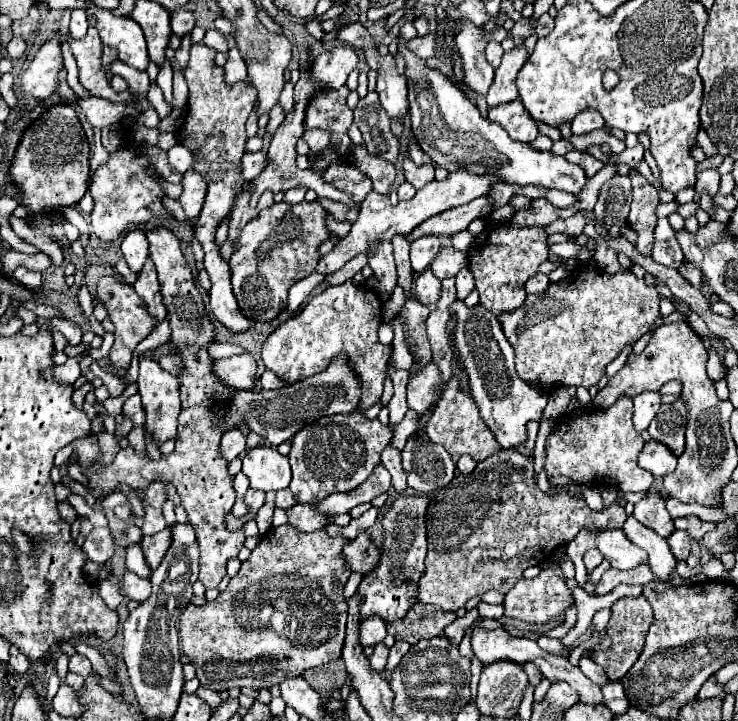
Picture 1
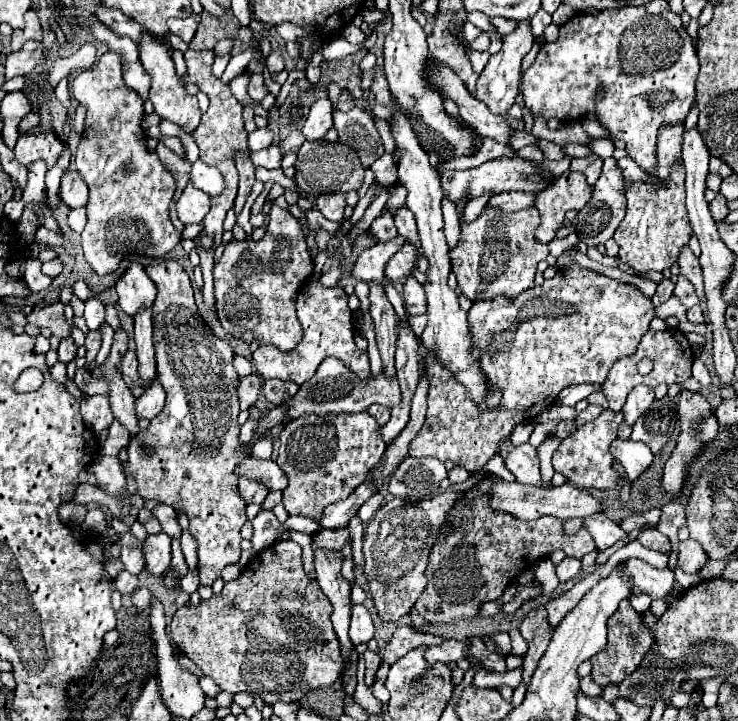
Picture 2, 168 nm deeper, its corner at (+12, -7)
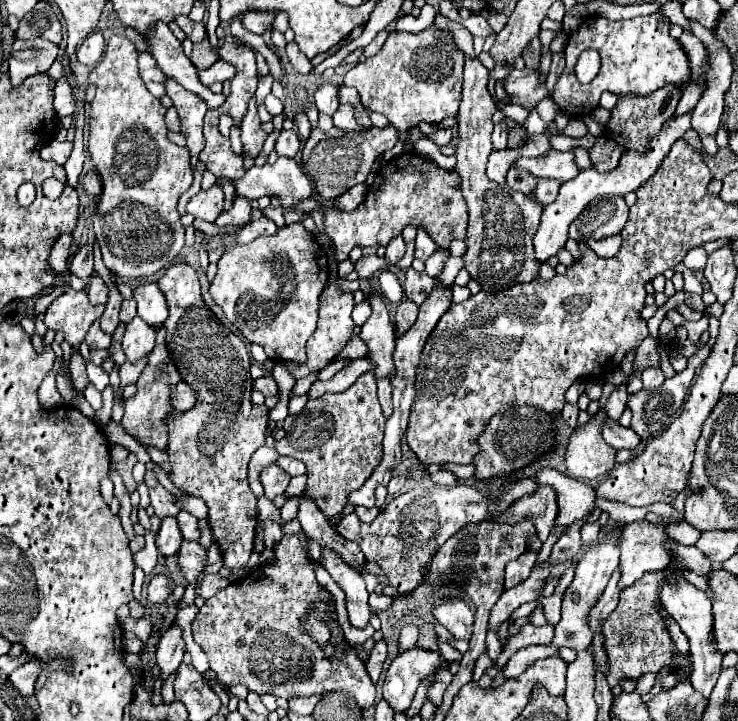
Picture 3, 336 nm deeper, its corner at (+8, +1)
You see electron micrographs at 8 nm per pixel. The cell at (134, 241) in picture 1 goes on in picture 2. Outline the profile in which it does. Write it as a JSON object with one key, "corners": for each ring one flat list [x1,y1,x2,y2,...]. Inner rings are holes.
{"corners":[[132,263,122,279,116,283,116,293,122,311,134,317,140,309,152,307,156,299,156,285,152,285,146,271,138,263]]}

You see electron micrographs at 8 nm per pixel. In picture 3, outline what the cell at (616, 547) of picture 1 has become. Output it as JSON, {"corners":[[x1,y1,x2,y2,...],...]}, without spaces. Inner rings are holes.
{"corners":[[666,569,664,579,658,591,660,603,666,607,666,611,678,621,686,637,690,639,690,653,692,653,692,675,690,675,690,685,702,693,702,697,710,697,720,669,722,669,722,655,712,647,710,643,710,633,712,633,712,603,706,597,704,591,694,587,678,569]]}

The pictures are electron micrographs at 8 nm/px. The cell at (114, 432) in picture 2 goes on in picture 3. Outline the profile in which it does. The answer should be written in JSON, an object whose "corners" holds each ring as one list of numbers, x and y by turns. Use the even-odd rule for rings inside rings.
{"corners":[[164,325,154,327,156,329,156,345,154,349,146,355,146,367,138,377,138,393,132,399,124,401,124,417,120,421,120,425,124,427,124,431,128,435,132,435,134,439,138,439,142,445,154,445,158,449,166,449,168,443,168,433,166,433,166,423,164,417,168,417,172,411,170,407,170,387,168,385,176,385,180,381,180,375,166,351,164,345,164,337,166,337,166,329]]}

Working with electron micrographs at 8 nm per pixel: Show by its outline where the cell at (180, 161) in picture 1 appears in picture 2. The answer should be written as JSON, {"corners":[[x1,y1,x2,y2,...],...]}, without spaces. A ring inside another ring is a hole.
{"corners":[[196,161,192,165,192,173,190,173,190,181,202,189,204,193,208,193,210,197,216,197,224,191,224,177,216,167,204,165,204,161]]}

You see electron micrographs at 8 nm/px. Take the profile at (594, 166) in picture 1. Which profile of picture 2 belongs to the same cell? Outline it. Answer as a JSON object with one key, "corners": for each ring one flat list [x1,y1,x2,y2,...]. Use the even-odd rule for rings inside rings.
{"corners":[[590,153,588,157,582,157,582,159,572,159,572,165,570,165,570,171,580,171,586,175,586,181,590,185,596,183,596,179,600,177,600,171,602,171,602,159,594,153]]}

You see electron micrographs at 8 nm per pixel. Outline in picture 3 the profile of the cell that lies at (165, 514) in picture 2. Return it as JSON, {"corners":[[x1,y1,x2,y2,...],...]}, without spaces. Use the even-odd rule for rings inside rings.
{"corners":[[180,511,176,515,176,521,180,525,180,531,182,531,182,537,188,539,188,541,198,541,200,537,200,529,198,529,198,519,186,511]]}

